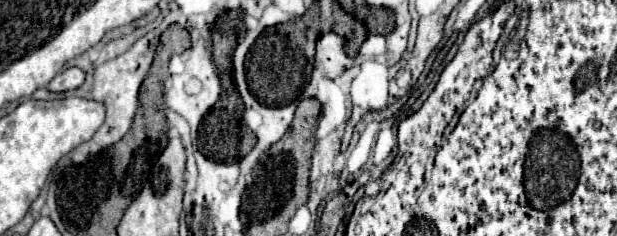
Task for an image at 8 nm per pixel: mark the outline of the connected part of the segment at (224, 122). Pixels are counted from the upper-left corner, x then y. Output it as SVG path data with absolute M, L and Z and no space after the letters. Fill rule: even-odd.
M223 76L223 96L199 126L199 152L213 162L239 162L255 146L255 134L243 124L243 102L233 86L233 80Z

